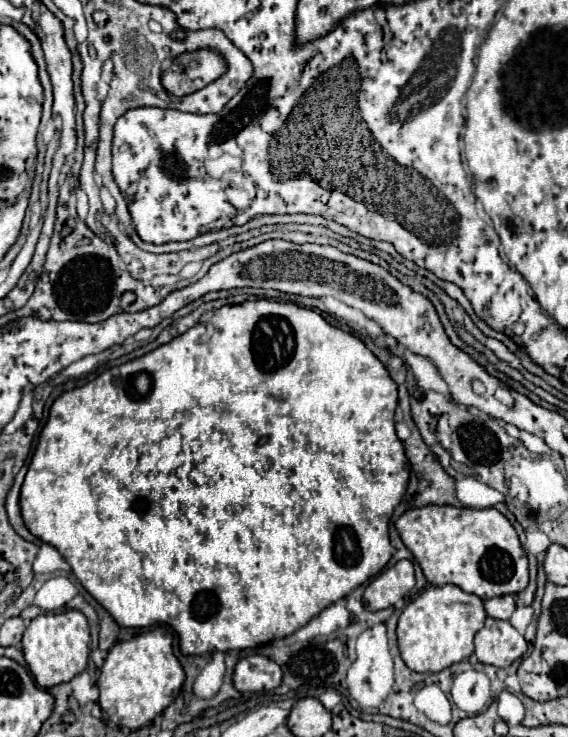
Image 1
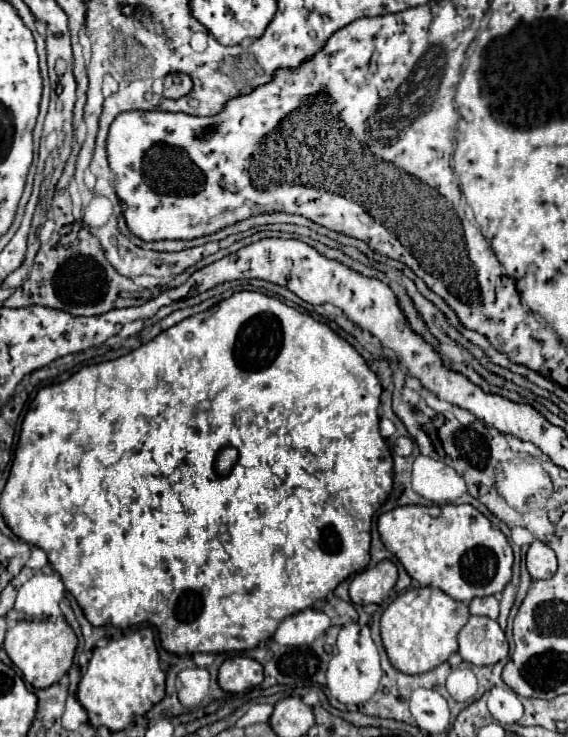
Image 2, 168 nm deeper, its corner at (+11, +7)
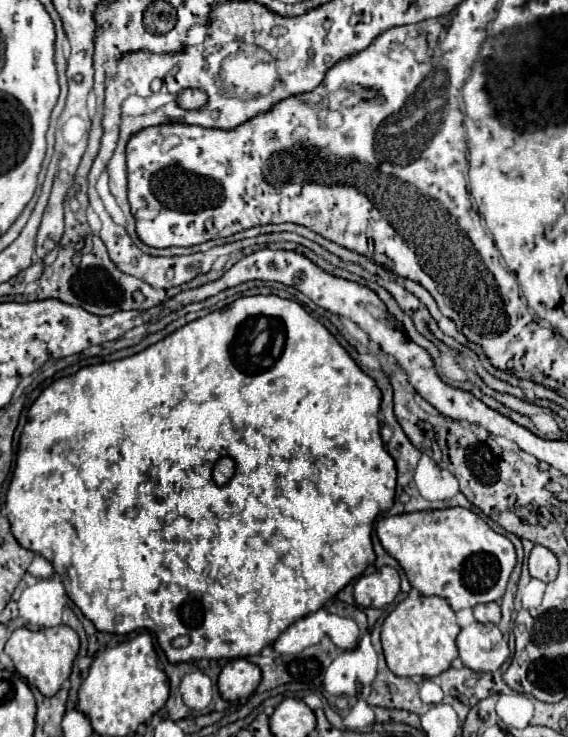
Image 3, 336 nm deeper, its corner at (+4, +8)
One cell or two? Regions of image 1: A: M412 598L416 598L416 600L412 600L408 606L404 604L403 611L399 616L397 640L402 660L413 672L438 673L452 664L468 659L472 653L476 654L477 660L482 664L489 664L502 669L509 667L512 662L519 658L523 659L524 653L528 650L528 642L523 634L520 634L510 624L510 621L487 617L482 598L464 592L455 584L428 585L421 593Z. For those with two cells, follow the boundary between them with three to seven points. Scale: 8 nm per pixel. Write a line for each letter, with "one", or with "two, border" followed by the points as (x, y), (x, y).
A: two, border (487, 617), (473, 637), (475, 652)

